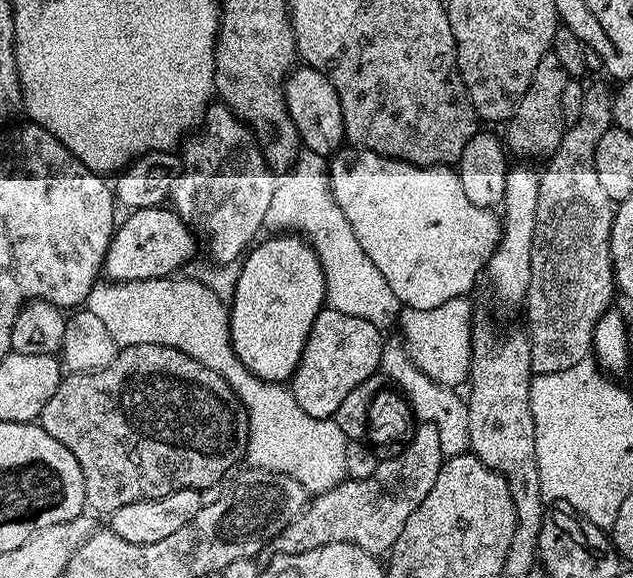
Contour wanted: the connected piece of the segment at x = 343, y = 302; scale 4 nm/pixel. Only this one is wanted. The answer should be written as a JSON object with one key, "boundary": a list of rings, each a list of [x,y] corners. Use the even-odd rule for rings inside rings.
{"boundary":[[[307,150],[301,151],[292,167],[277,179],[274,198],[270,198],[270,206],[266,209],[265,225],[276,234],[295,234],[304,237],[308,245],[318,254],[318,262],[324,275],[324,298],[327,307],[342,310],[342,314],[351,314],[353,318],[366,318],[370,326],[387,330],[397,323],[402,311],[400,300],[390,290],[386,278],[378,271],[378,266],[366,258],[366,250],[362,250],[362,242],[358,242],[358,234],[350,222],[346,222],[346,214],[342,214],[342,206],[334,198],[332,188],[328,185],[329,161],[322,154],[314,154]]]}

